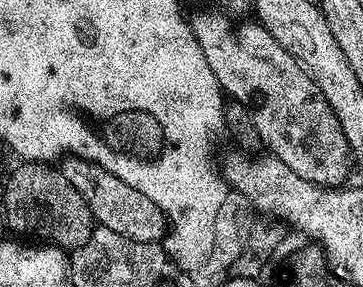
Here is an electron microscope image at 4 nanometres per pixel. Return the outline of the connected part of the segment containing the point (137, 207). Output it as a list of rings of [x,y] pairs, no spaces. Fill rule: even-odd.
[[[69,156],[60,163],[59,169],[63,176],[83,196],[83,200],[91,208],[94,223],[102,230],[119,232],[131,240],[140,242],[160,243],[167,233],[167,217],[160,207],[143,196],[139,188],[133,188],[112,174],[108,166],[100,166],[98,162],[91,162],[82,156]]]

